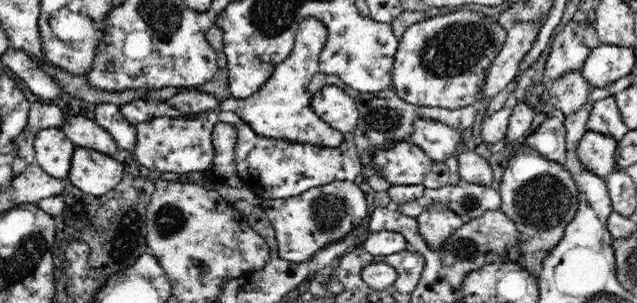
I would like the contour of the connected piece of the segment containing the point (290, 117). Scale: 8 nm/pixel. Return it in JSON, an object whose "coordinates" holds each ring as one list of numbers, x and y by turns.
{"coordinates":[[317,18,303,20,295,35,291,54,275,66,269,80,253,96,223,99,216,110,230,110,238,114,259,136,337,148,343,142,343,133,323,122,311,110,312,93,308,90,311,79,320,71,320,55,327,33,327,27]]}

